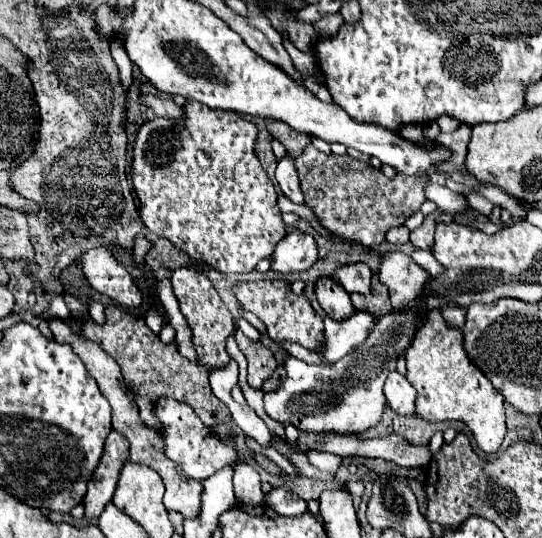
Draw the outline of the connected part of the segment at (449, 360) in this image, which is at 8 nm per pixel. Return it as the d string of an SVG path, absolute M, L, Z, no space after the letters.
M425 309L419 317L417 333L405 349L407 379L417 391L415 413L429 421L459 419L469 425L477 445L485 453L495 453L505 437L505 399L491 381L475 367L463 347L463 331L445 323L441 311Z

